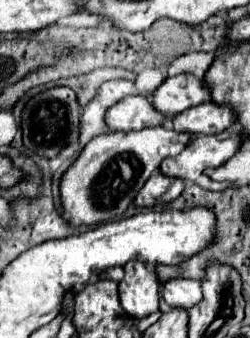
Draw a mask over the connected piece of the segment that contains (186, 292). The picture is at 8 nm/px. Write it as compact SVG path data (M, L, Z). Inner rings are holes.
M173 278L163 282L161 294L169 306L181 306L189 310L201 300L201 282L189 278Z

